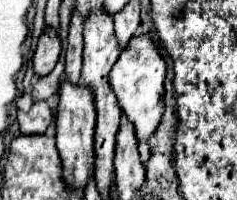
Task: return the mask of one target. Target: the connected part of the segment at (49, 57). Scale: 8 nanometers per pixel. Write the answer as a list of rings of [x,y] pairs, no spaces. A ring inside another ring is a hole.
[[[44,28],[42,36],[38,38],[38,46],[34,52],[34,72],[36,76],[46,76],[48,72],[52,72],[52,68],[58,62],[58,56],[62,52],[62,44],[60,44],[60,34],[54,28]]]

